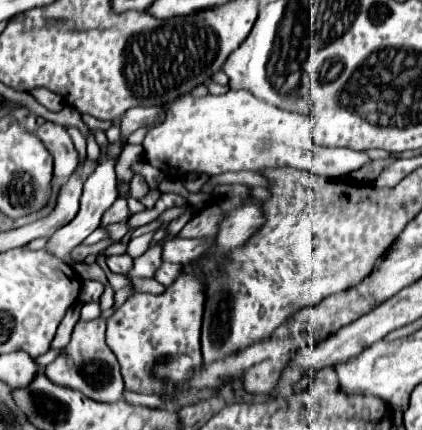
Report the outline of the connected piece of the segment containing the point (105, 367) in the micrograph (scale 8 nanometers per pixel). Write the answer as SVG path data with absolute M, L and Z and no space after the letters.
M95 318L91 322L77 322L71 342L65 348L65 352L45 368L45 376L57 384L71 390L79 390L87 398L95 402L117 402L123 394L123 378L119 372L117 358L105 344L105 320Z

